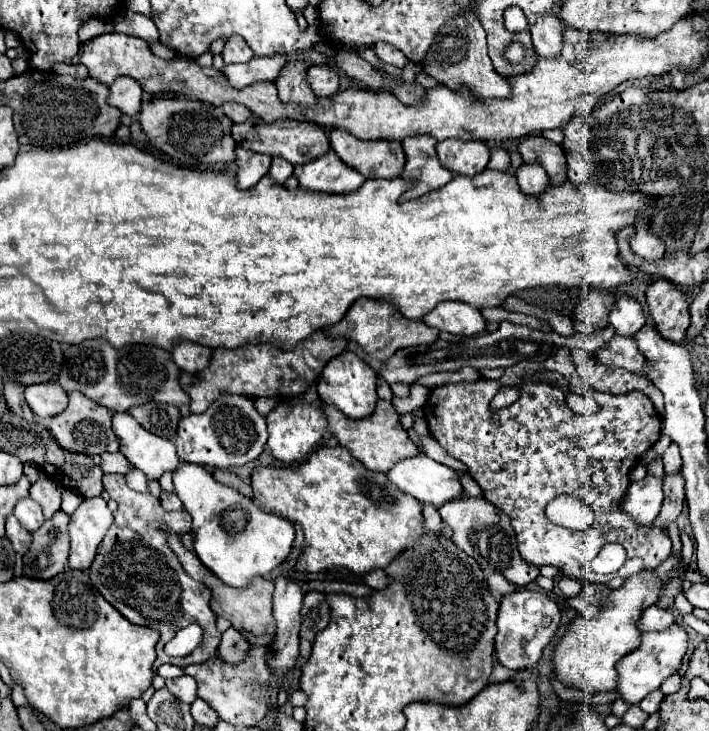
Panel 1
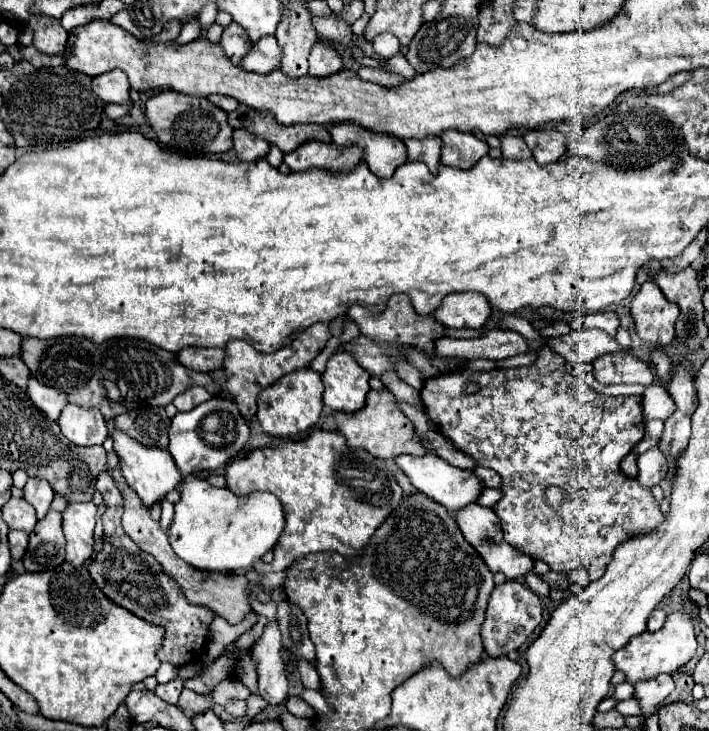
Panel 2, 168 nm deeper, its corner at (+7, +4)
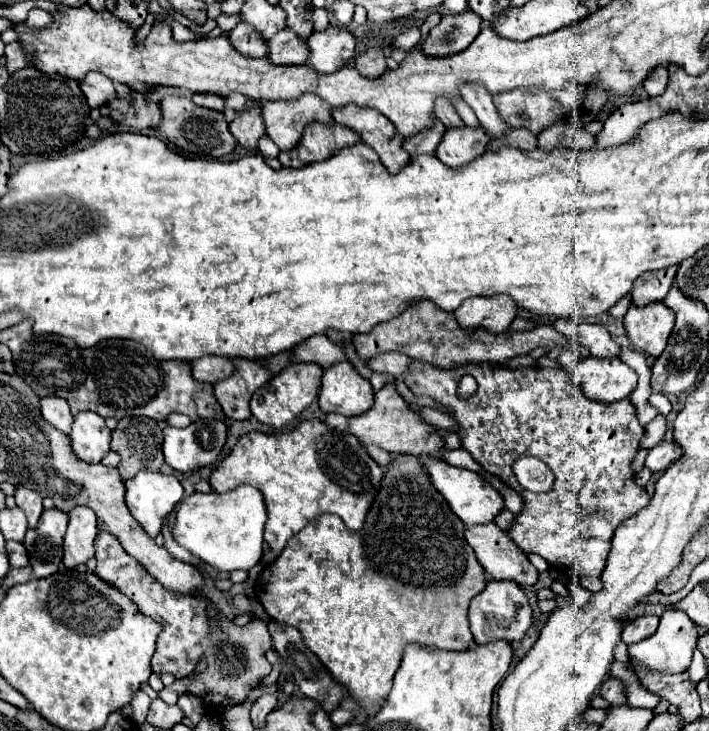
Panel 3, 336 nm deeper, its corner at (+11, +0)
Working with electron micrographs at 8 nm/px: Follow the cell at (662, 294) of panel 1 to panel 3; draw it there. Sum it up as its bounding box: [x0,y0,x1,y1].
[624,302,674,358]

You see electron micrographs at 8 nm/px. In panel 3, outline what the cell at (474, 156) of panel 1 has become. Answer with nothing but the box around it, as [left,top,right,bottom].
[436,128,492,168]

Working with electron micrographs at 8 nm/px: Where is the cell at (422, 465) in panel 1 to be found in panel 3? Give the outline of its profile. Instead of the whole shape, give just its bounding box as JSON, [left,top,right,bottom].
[420,456,504,526]

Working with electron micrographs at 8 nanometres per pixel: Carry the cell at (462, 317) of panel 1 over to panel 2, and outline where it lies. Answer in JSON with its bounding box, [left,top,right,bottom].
[432,292,490,328]

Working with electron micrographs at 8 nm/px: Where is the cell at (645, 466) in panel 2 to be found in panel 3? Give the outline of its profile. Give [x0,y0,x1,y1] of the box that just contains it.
[646,440,682,474]

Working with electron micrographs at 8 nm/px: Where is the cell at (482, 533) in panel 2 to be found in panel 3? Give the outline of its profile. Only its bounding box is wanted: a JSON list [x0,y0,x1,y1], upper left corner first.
[466,524,538,586]

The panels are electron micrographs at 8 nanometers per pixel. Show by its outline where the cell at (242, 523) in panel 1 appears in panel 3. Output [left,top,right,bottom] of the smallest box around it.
[172,484,266,570]

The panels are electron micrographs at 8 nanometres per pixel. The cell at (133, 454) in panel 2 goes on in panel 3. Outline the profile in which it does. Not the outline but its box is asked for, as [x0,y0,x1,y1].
[126,470,184,538]

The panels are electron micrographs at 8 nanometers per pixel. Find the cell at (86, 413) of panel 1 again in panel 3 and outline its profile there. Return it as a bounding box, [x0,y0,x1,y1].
[72,412,110,464]

